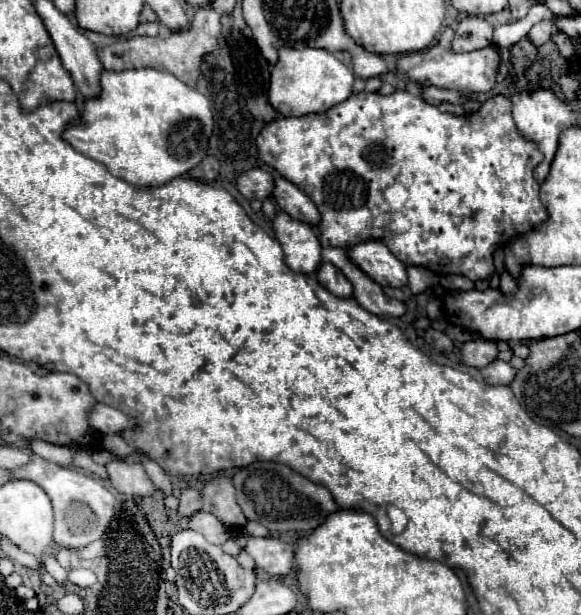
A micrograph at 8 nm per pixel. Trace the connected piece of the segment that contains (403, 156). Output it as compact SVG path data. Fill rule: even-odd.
M395 90L389 96L383 96L379 92L357 92L347 98L347 102L341 102L339 106L333 106L325 114L309 114L303 118L277 118L265 124L265 128L257 136L257 152L259 158L273 166L277 172L281 172L283 178L293 182L299 190L303 190L313 204L317 206L321 220L317 224L319 230L319 240L323 248L335 246L335 248L351 248L353 244L365 242L365 240L381 240L387 244L387 248L407 266L423 266L429 268L431 272L443 272L443 274L461 274L471 278L473 282L477 280L487 280L493 274L493 250L495 246L503 244L505 240L505 228L507 228L507 240L531 230L535 224L547 220L547 210L539 200L539 184L533 178L535 166L543 162L543 152L537 142L527 140L517 126L513 124L511 116L511 100L503 94L497 94L489 100L483 102L481 110L465 116L455 116L449 112L439 112L435 106L423 102L419 96L405 92L405 90Z

